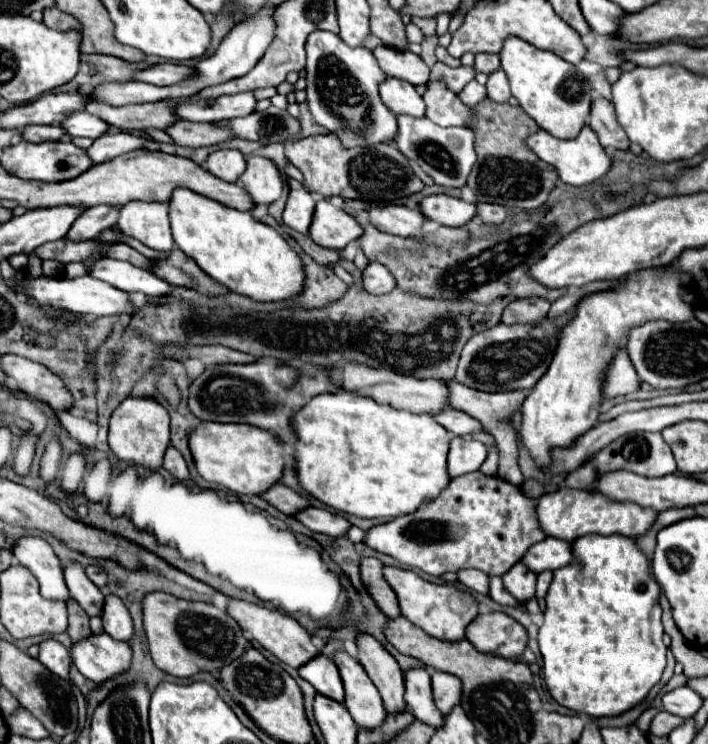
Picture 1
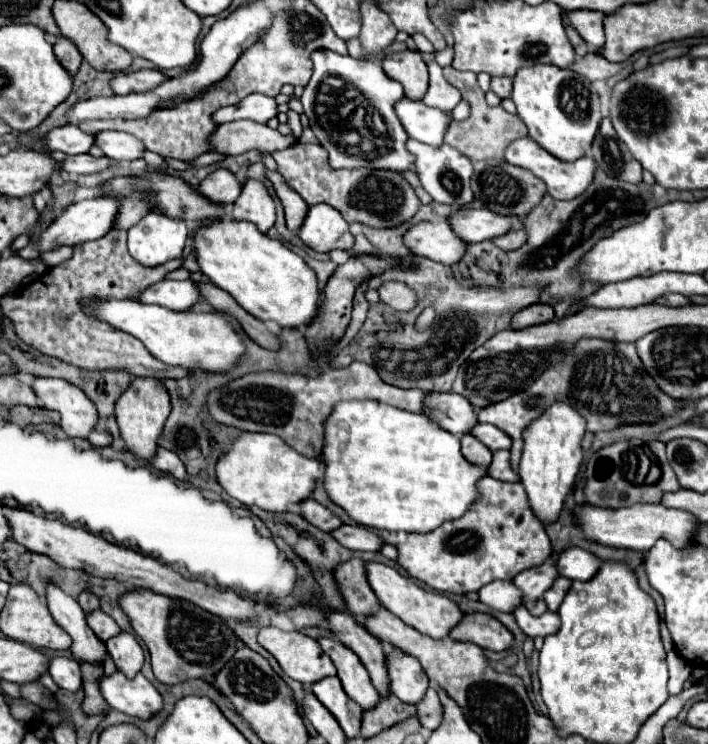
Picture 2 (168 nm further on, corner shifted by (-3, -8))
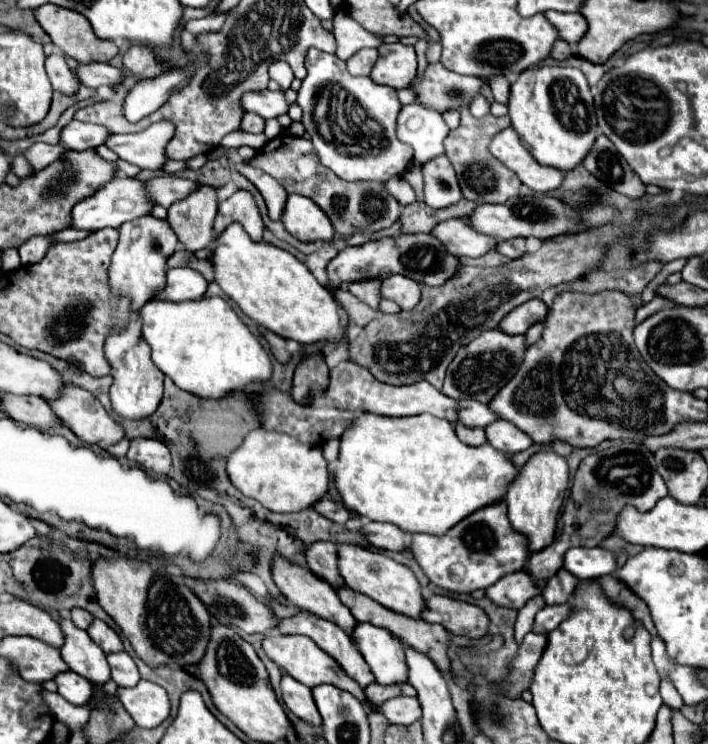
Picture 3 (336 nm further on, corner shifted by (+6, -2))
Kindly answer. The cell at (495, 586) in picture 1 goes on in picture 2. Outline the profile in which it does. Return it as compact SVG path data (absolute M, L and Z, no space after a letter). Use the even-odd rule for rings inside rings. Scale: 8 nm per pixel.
M521 604L521 606L517 606L517 608L513 610L513 616L515 616L519 628L521 628L527 636L531 636L531 638L537 638L537 636L543 636L543 638L545 638L545 636L549 636L549 634L553 634L553 632L559 630L559 616L553 614L553 612L545 612L543 616L535 618L535 616L531 616L529 610Z

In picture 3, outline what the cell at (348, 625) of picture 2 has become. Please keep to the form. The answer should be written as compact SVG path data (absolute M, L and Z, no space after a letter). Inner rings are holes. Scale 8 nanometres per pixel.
M276 554L272 558L272 578L274 578L278 590L286 596L288 602L292 602L294 606L298 606L300 610L308 610L308 612L312 612L316 616L322 616L322 618L326 618L326 620L342 626L352 636L352 630L356 626L356 620L350 614L350 610L338 600L334 588L328 586L328 582L324 582L322 578L316 578L310 570L306 570L306 568L302 568L298 564L292 564L290 560L286 560L280 554Z

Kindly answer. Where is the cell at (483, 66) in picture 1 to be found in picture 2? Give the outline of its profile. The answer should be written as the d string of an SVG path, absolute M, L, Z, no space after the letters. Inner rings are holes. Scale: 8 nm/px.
M495 76L491 78L491 90L499 96L499 98L509 98L511 96L511 78L509 76Z

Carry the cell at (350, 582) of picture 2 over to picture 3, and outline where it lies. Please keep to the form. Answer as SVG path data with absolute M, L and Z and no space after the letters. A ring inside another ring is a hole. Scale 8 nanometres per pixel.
M314 542L312 546L306 548L304 556L306 556L306 564L308 568L322 580L326 580L330 586L338 588L344 586L344 580L340 576L340 570L336 566L336 544L332 542Z

